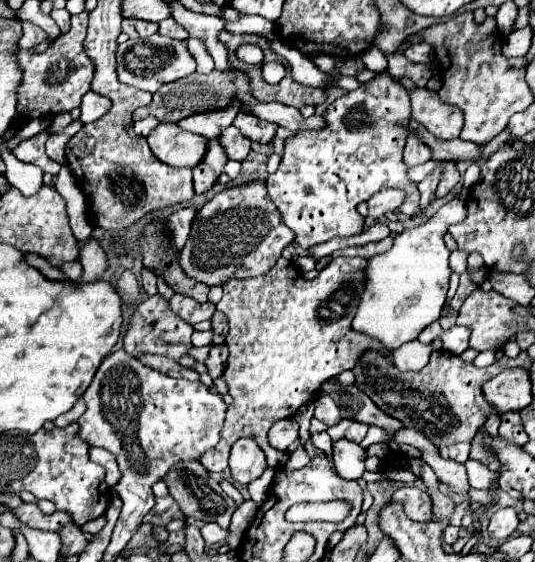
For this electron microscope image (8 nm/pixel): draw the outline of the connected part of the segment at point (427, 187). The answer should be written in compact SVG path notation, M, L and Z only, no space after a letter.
M437 167L429 177L425 177L417 185L417 189L421 193L421 209L423 211L431 205L431 201L435 201L435 189L437 189L437 183L439 183L439 175L441 175L441 167Z

